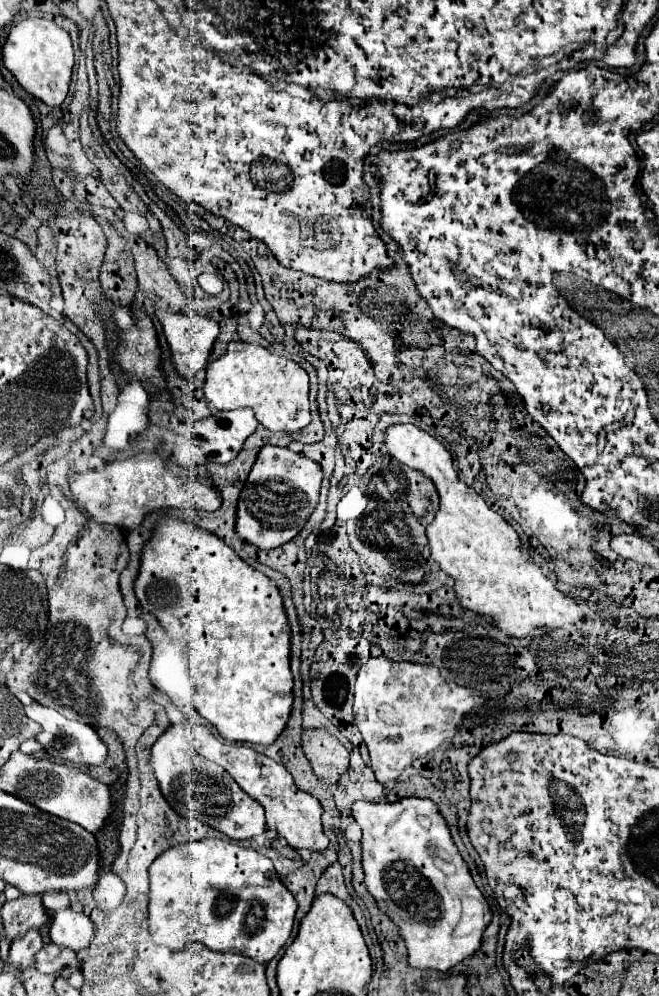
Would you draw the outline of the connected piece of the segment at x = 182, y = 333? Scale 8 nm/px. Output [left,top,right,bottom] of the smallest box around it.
[157,309,219,379]

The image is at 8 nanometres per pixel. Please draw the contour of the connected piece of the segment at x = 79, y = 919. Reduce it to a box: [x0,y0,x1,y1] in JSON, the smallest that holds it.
[49,909,95,951]

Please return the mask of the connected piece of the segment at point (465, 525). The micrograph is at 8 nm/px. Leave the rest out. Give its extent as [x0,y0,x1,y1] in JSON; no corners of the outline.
[385,425,585,639]

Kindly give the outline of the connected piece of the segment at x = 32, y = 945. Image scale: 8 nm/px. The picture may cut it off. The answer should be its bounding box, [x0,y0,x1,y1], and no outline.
[9,929,43,969]

